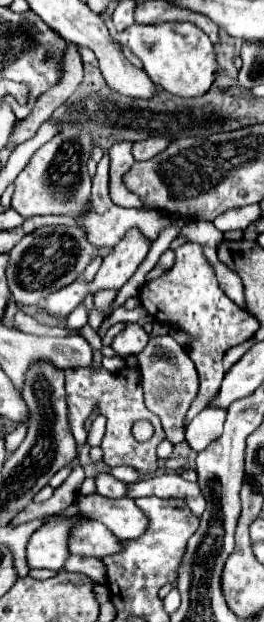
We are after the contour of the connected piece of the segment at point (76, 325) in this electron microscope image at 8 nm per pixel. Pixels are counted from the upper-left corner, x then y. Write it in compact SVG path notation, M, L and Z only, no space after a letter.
M77 307L77 309L67 317L67 321L65 321L65 329L71 331L71 333L79 331L79 329L85 327L85 325L87 325L87 311L85 311L85 307Z

